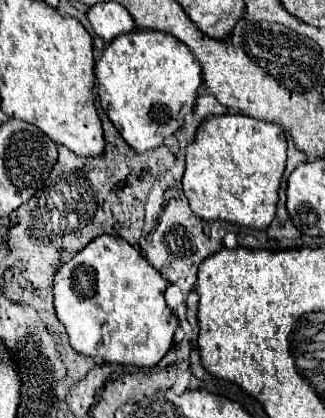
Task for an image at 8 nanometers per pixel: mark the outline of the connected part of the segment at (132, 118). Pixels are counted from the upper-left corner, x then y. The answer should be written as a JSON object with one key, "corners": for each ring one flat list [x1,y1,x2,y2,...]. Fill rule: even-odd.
{"corners":[[137,27,105,45,101,59,95,61,95,77,103,111,107,113,115,129,121,133,125,143,135,149,135,153,143,153,163,145,163,137,179,131,185,115,193,111,195,95,201,85,201,65,189,51,189,47,173,35]]}

